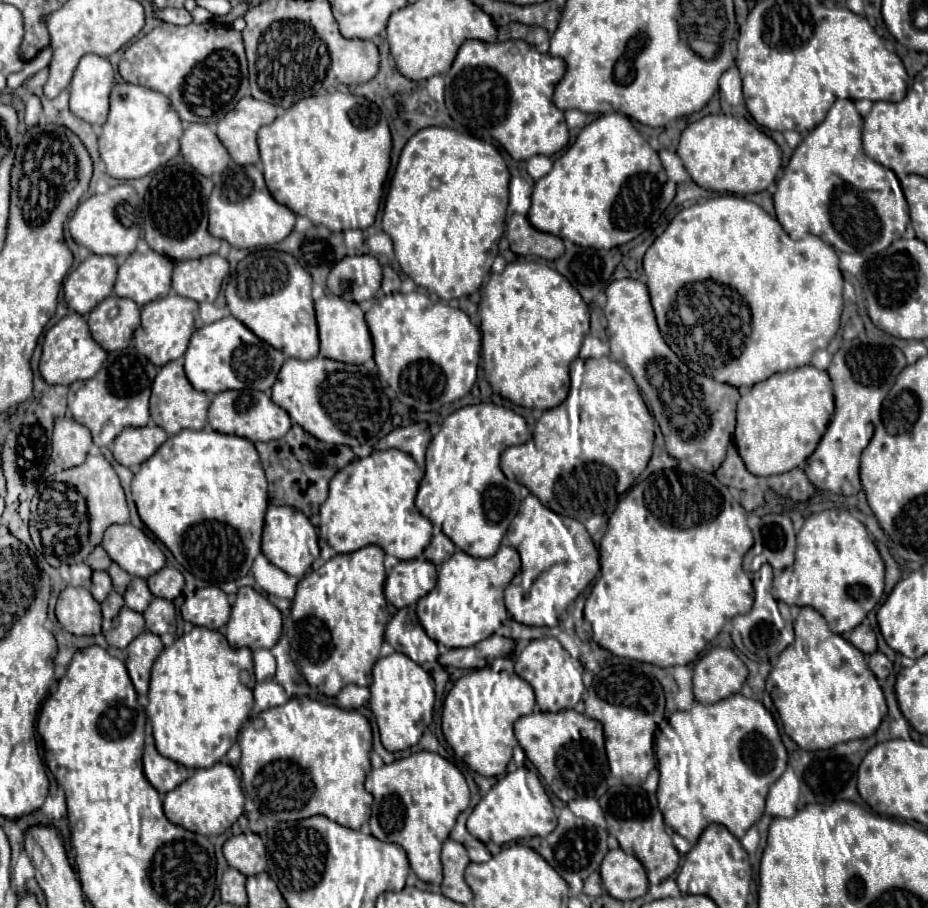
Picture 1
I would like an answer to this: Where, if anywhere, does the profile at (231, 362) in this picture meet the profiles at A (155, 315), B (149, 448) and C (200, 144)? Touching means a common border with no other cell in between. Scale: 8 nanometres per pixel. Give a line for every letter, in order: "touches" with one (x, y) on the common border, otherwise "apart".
A: touches (188, 342)
B: apart
C: apart

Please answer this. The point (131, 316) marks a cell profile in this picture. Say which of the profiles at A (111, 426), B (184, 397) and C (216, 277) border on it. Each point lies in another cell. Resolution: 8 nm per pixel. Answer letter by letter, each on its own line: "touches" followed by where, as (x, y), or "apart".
A: touches (119, 350)
B: apart
C: apart

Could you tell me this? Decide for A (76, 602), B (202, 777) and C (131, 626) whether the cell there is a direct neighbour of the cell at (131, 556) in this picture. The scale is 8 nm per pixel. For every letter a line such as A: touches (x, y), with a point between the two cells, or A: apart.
A: apart
B: apart
C: apart

